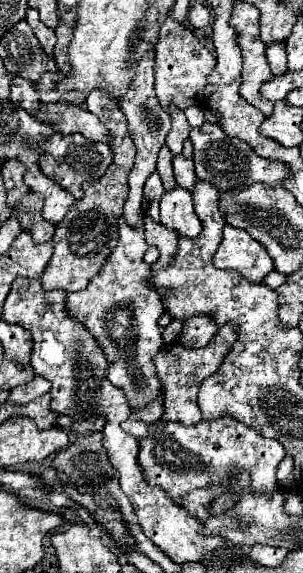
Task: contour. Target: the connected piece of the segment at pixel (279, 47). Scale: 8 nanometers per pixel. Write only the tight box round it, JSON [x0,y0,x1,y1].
[265,42,287,74]

